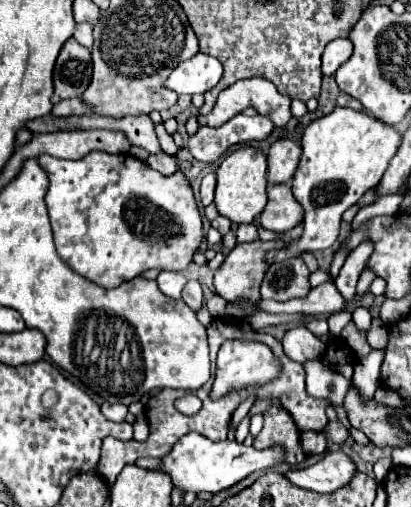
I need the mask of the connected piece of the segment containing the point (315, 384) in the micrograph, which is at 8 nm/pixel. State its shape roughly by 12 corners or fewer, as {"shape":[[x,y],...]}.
{"shape":[[307,361],[310,396],[342,405],[350,383],[340,373]]}

